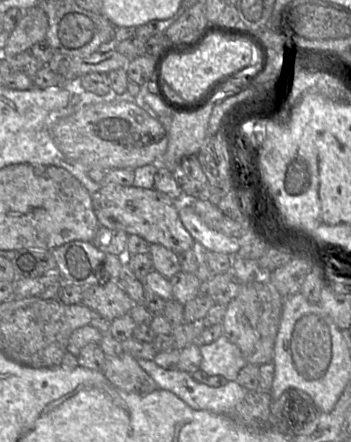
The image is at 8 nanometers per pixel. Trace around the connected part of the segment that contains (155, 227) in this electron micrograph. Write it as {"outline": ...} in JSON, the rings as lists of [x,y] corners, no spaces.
{"outline":[[[107,184],[92,194],[92,206],[101,227],[140,236],[149,244],[163,245],[177,254],[196,249],[194,238],[179,217],[178,202],[154,187],[146,189],[133,185]]]}

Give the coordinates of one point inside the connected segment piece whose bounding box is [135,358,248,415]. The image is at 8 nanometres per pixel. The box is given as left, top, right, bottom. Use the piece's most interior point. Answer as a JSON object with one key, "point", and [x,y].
{"point":[220,400]}

